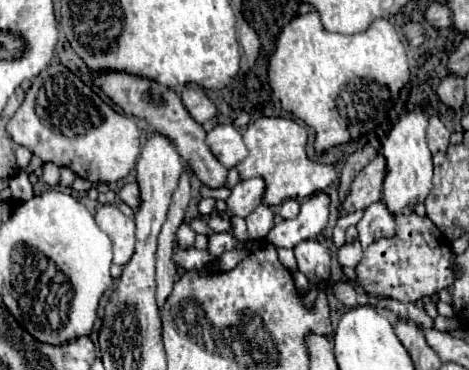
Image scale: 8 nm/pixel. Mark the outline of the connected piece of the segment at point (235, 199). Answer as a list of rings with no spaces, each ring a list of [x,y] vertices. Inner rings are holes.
[[[250,178],[242,180],[232,188],[232,196],[226,200],[228,214],[246,218],[258,204],[264,200],[266,180],[264,178]]]

